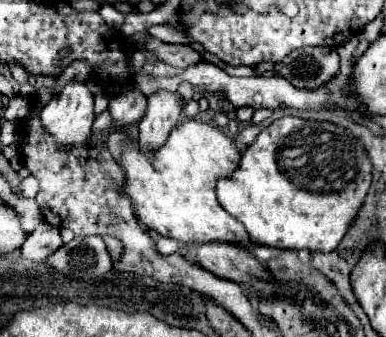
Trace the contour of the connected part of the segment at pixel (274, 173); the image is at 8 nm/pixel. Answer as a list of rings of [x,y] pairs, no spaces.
[[[284,116],[264,128],[256,140],[246,148],[234,174],[220,178],[216,184],[216,196],[222,208],[244,224],[250,242],[274,248],[332,252],[350,222],[354,220],[364,196],[370,188],[370,160],[362,142],[342,126],[332,122],[302,120],[296,116]]]

